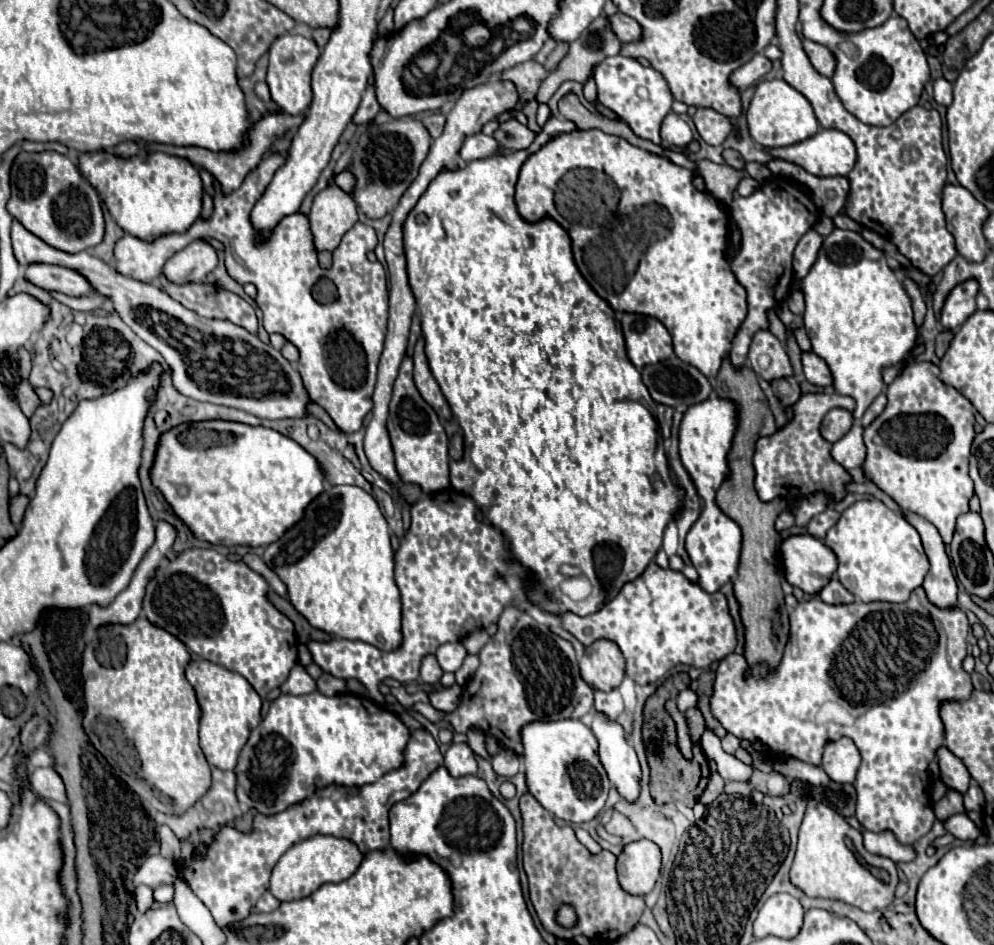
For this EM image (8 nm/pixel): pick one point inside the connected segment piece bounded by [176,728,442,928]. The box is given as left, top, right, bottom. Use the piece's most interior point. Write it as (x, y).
(229, 876)

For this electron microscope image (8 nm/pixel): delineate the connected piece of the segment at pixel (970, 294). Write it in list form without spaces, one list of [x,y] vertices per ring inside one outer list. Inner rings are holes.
[[[968,280],[964,284],[958,284],[950,296],[944,302],[942,308],[942,326],[946,330],[956,330],[968,316],[976,312],[976,294],[978,294],[978,284],[976,280]]]

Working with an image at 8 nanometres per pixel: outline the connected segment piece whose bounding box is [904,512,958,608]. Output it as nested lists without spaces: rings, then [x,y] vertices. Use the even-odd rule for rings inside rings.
[[[906,512],[904,518],[918,530],[926,556],[930,560],[930,572],[926,574],[922,588],[926,590],[928,598],[936,606],[940,606],[940,608],[956,606],[956,594],[958,594],[956,576],[952,572],[950,558],[946,554],[946,548],[944,548],[944,542],[940,540],[938,530],[934,528],[934,524],[930,524],[926,518],[922,518],[918,514]]]

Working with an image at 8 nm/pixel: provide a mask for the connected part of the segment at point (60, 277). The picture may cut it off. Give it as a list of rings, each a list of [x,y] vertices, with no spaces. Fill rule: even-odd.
[[[30,264],[26,266],[24,280],[42,288],[42,290],[54,290],[68,296],[82,296],[90,294],[92,288],[88,288],[88,280],[80,276],[78,272],[72,272],[64,266],[52,266],[52,264]]]

